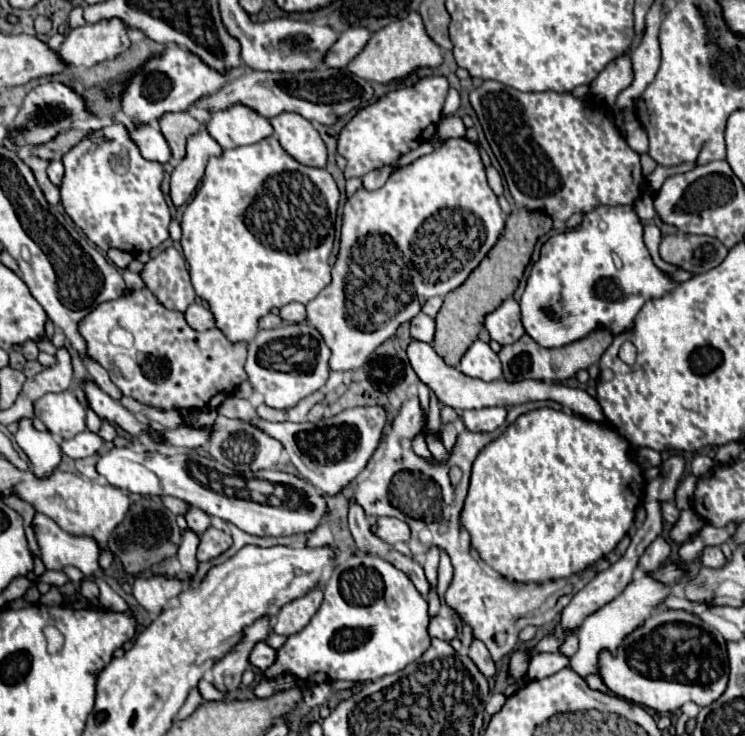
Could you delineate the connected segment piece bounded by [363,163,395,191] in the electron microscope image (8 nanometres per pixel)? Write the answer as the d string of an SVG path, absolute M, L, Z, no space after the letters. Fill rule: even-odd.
M395 163L385 165L385 167L381 167L381 169L373 169L373 171L369 171L367 175L363 175L363 187L369 189L369 191L379 189L379 187L389 179L389 175L393 173L393 169L395 169Z

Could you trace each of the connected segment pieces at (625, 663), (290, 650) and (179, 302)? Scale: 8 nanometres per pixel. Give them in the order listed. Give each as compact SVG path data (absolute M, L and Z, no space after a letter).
M655 611L649 619L645 619L643 625L639 625L633 633L629 633L629 637L625 637L625 641L617 647L615 655L609 653L609 649L603 649L599 653L597 675L603 679L603 683L609 687L611 693L629 699L637 705L651 707L659 713L673 713L687 701L705 707L717 701L727 689L729 679L727 643L717 629L713 629L711 625L703 623L699 617L687 611L659 611L659 613Z
M351 555L333 569L325 585L325 597L319 613L313 615L303 631L291 635L287 643L277 649L277 661L265 671L265 675L277 677L281 673L291 673L305 685L319 685L329 679L375 681L379 677L399 673L409 663L419 659L427 651L431 641L427 629L427 601L421 597L421 593L415 589L405 573L377 555Z
M169 247L151 259L145 265L141 277L167 309L185 311L197 297L185 265L185 257L175 247Z

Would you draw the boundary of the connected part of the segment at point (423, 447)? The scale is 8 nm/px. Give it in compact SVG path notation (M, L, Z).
M423 435L417 436L417 439L412 442L412 448L418 456L427 460L432 460L432 454L427 447L427 443Z

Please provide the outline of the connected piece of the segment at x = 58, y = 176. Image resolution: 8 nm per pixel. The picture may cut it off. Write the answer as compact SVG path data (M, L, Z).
M49 161L49 167L47 167L47 175L49 179L55 183L55 185L61 185L61 179L63 179L63 163L61 161Z

